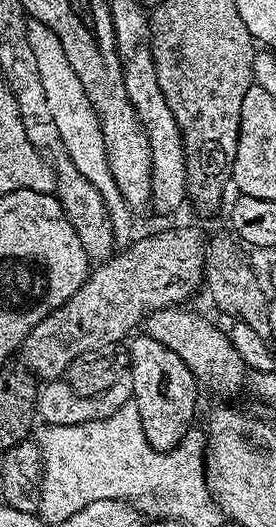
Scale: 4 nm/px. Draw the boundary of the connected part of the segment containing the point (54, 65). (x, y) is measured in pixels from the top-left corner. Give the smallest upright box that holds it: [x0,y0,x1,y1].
[27,20,135,251]

